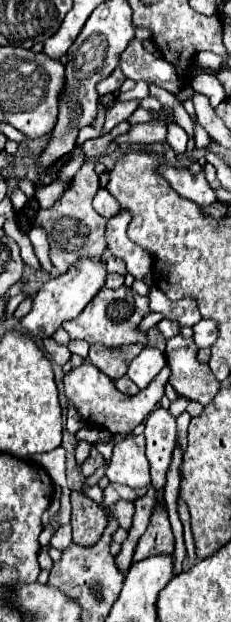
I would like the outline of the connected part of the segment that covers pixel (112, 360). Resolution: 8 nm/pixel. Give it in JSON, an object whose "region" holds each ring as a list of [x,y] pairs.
{"region":[[[141,343],[121,345],[121,347],[105,347],[105,345],[91,345],[89,361],[99,367],[111,379],[119,379],[127,373],[131,359],[143,349]]]}

